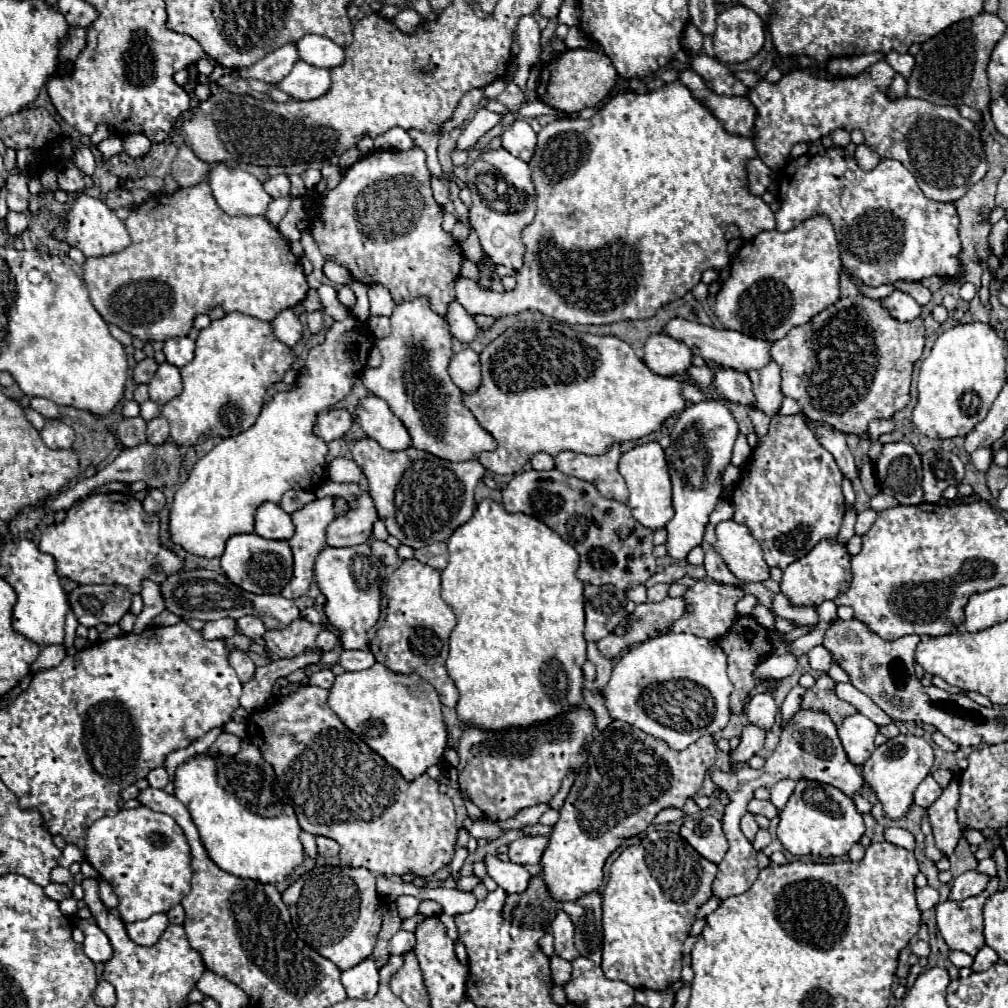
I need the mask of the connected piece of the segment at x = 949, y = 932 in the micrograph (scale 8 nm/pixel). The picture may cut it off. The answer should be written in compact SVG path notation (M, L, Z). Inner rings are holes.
M992 878L988 888L976 898L966 900L946 900L936 906L938 928L950 946L950 950L960 950L976 956L984 946L982 936L982 902L998 888L998 878Z

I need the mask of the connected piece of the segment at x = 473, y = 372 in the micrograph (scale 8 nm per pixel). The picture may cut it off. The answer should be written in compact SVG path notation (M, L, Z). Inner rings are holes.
M470 348L458 352L450 360L450 378L462 392L472 392L480 386L480 360L478 354Z

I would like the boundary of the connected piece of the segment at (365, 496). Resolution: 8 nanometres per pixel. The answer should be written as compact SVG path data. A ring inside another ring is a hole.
M364 490L362 496L352 506L358 506L358 508L350 510L346 516L338 516L328 526L328 532L326 532L328 546L344 548L344 546L358 546L368 542L372 524L378 518L374 510L374 502L370 494Z

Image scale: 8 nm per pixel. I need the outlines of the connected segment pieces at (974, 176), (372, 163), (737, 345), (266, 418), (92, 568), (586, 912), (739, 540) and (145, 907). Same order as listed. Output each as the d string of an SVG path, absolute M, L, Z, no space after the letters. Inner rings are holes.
M880 60L872 64L868 70L846 76L846 78L818 78L808 72L796 70L790 74L784 74L780 82L772 84L768 80L758 82L756 88L750 90L748 98L756 108L756 150L762 162L772 170L782 170L790 158L790 148L798 142L816 142L818 138L824 138L832 134L838 128L844 128L848 132L860 128L866 138L866 146L876 150L882 158L894 158L900 160L916 178L920 190L926 198L938 200L938 202L954 202L962 198L976 182L984 178L984 148L980 146L980 130L974 122L960 116L958 108L954 106L936 106L928 100L900 96L890 98L888 90L894 80L896 72L890 68L886 60Z
M412 148L408 152L372 152L352 164L344 172L340 184L332 190L326 190L326 196L312 206L310 234L318 244L322 258L350 270L354 280L364 282L368 286L386 286L396 304L426 296L430 300L432 312L444 316L448 312L448 304L456 300L454 286L460 278L464 256L460 244L452 238L452 234L442 230L444 212L432 196L428 178L430 172L426 168L426 154L420 148Z
M678 316L678 318L668 320L662 334L684 342L692 350L694 356L702 356L704 360L714 360L726 368L734 368L740 372L748 372L752 368L760 368L760 366L766 366L770 362L770 344L768 342L748 338L748 336L734 332L734 330L716 330L712 326L704 326L704 324L698 324L698 322L692 322L692 320Z
M352 314L344 322L334 322L326 330L326 342L310 350L308 360L298 374L296 388L290 392L274 394L274 398L262 408L254 426L250 426L246 432L238 436L224 438L220 444L216 444L208 454L204 454L194 464L188 480L174 494L170 522L168 522L168 532L174 544L182 546L188 554L194 556L202 556L202 558L222 556L224 544L232 534L248 534L254 530L254 512L262 502L278 504L286 490L290 488L314 490L326 478L324 470L326 470L328 446L312 434L312 426L320 410L330 408L350 392L354 374L360 374L366 366L366 358L374 342L370 334L356 332L354 330L356 326L360 326L360 322Z
M96 494L78 500L62 524L46 526L38 548L54 556L58 576L66 576L78 584L122 584L132 594L140 592L140 582L150 578L164 582L168 574L182 568L182 560L160 546L160 520L146 514L142 504L128 494Z
M598 892L586 894L576 902L564 902L562 910L576 926L576 948L582 956L600 966L602 958L602 898Z
M724 520L716 526L716 538L716 552L738 580L746 584L762 582L770 576L770 568L762 556L760 544L744 524Z
M146 806L120 810L94 822L86 834L84 856L100 878L114 888L120 900L118 912L124 922L146 920L152 914L168 912L190 892L190 846L182 828L172 816Z

